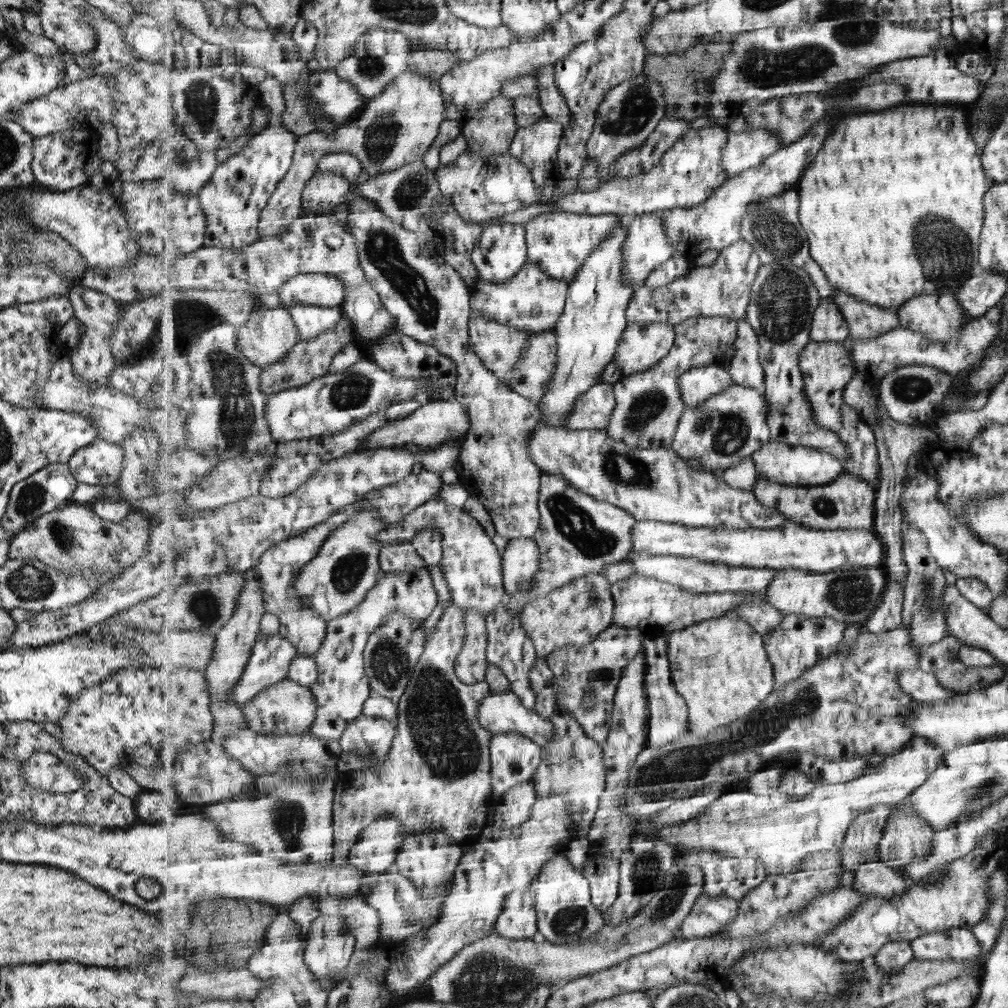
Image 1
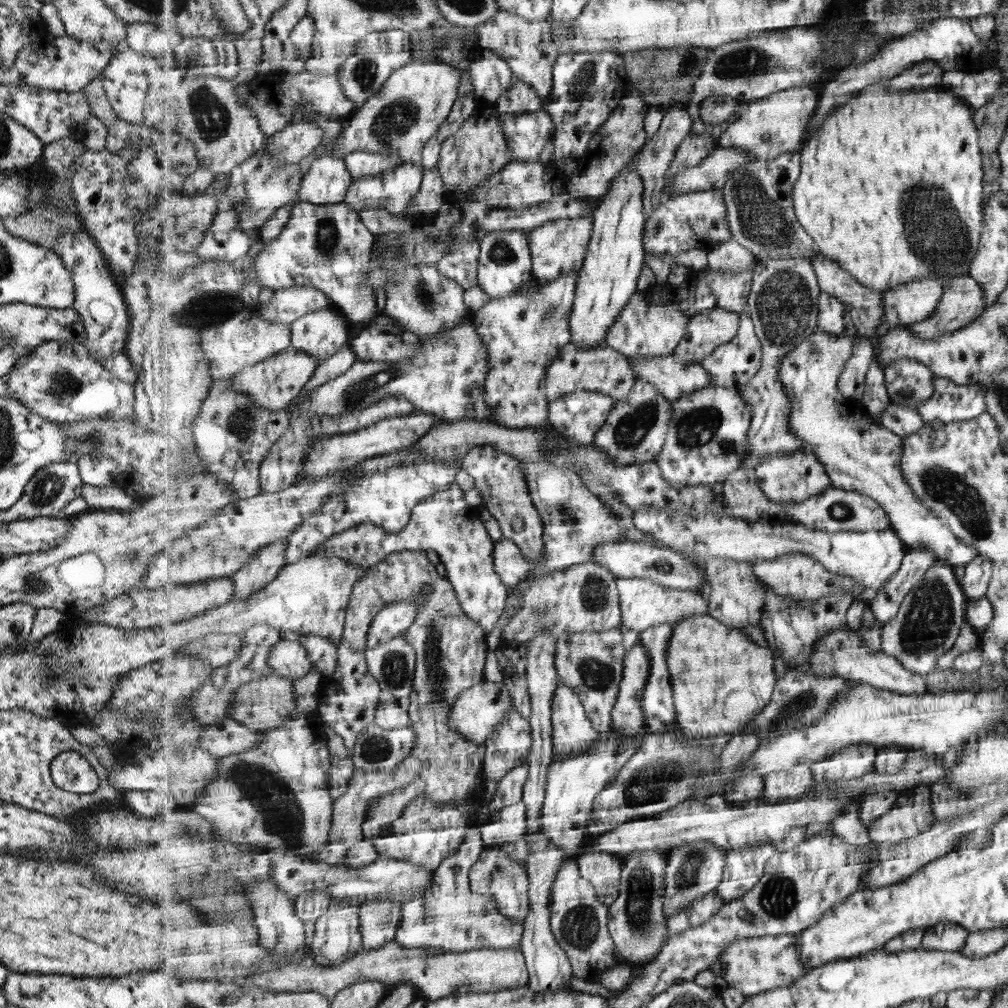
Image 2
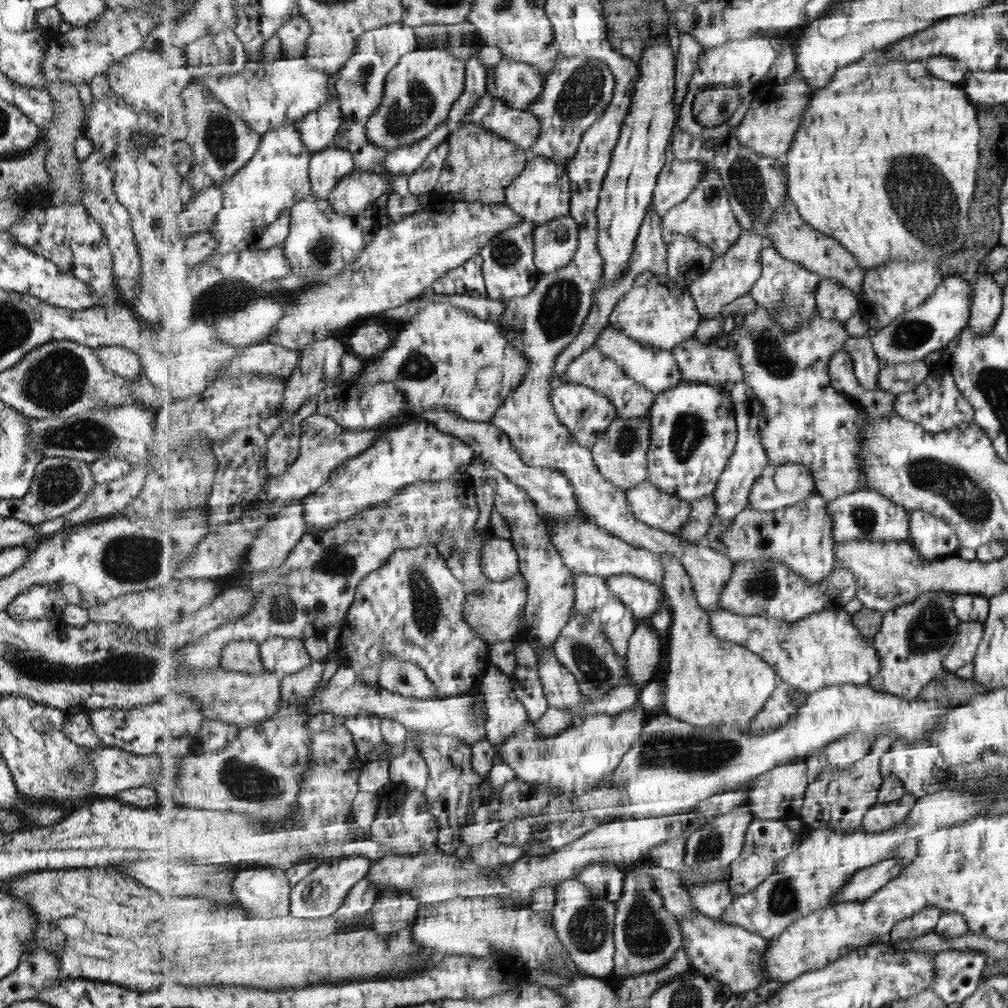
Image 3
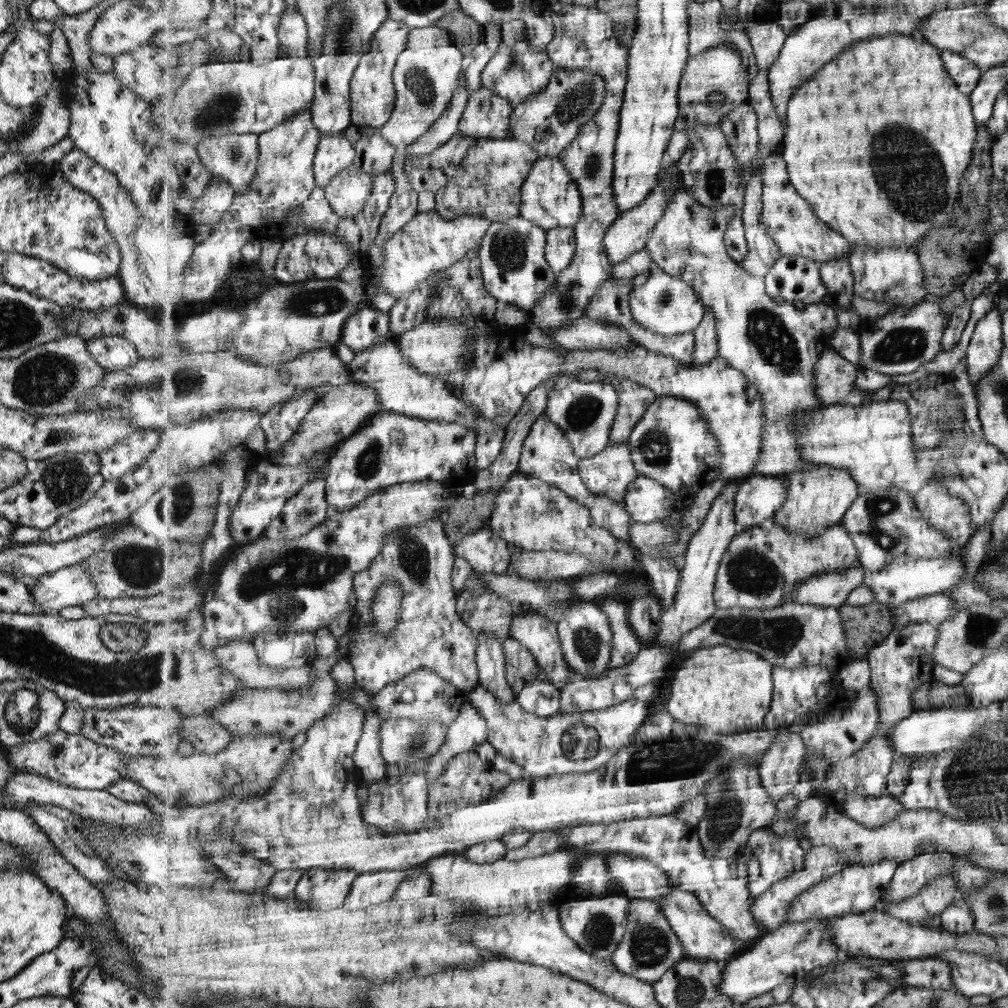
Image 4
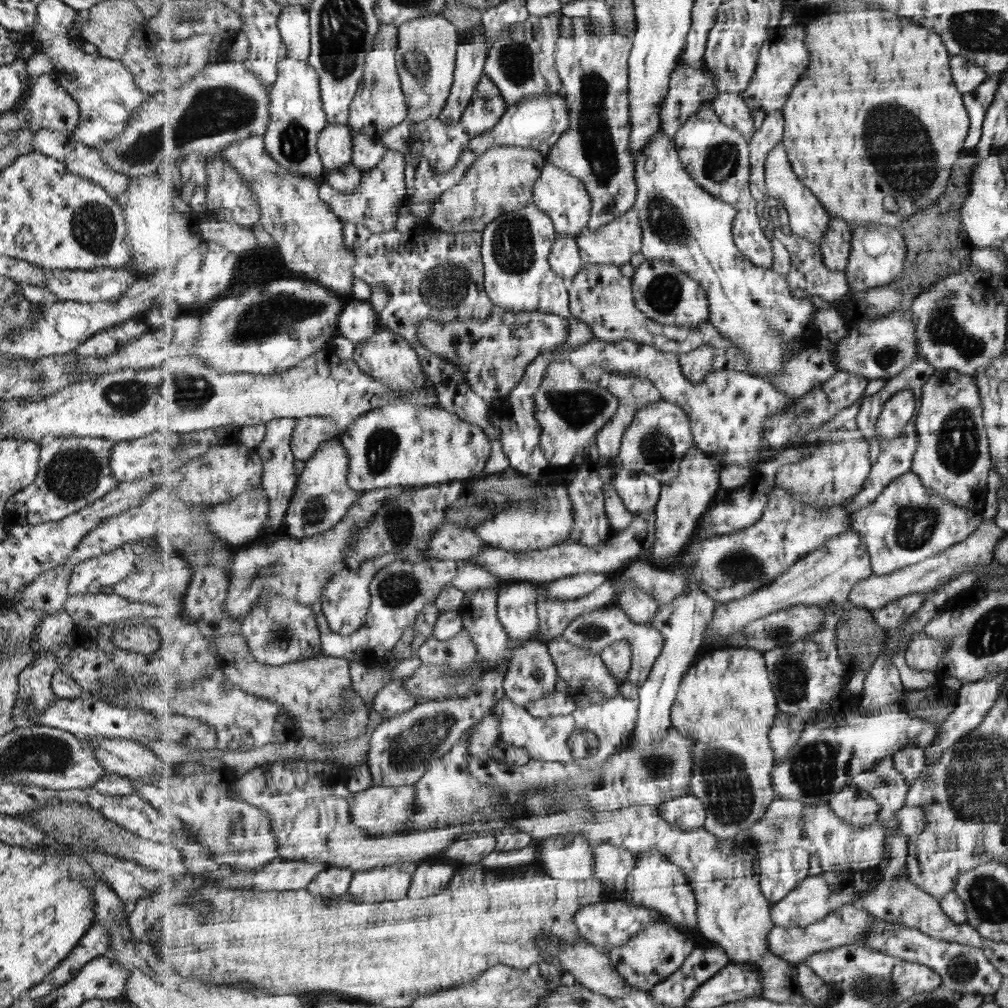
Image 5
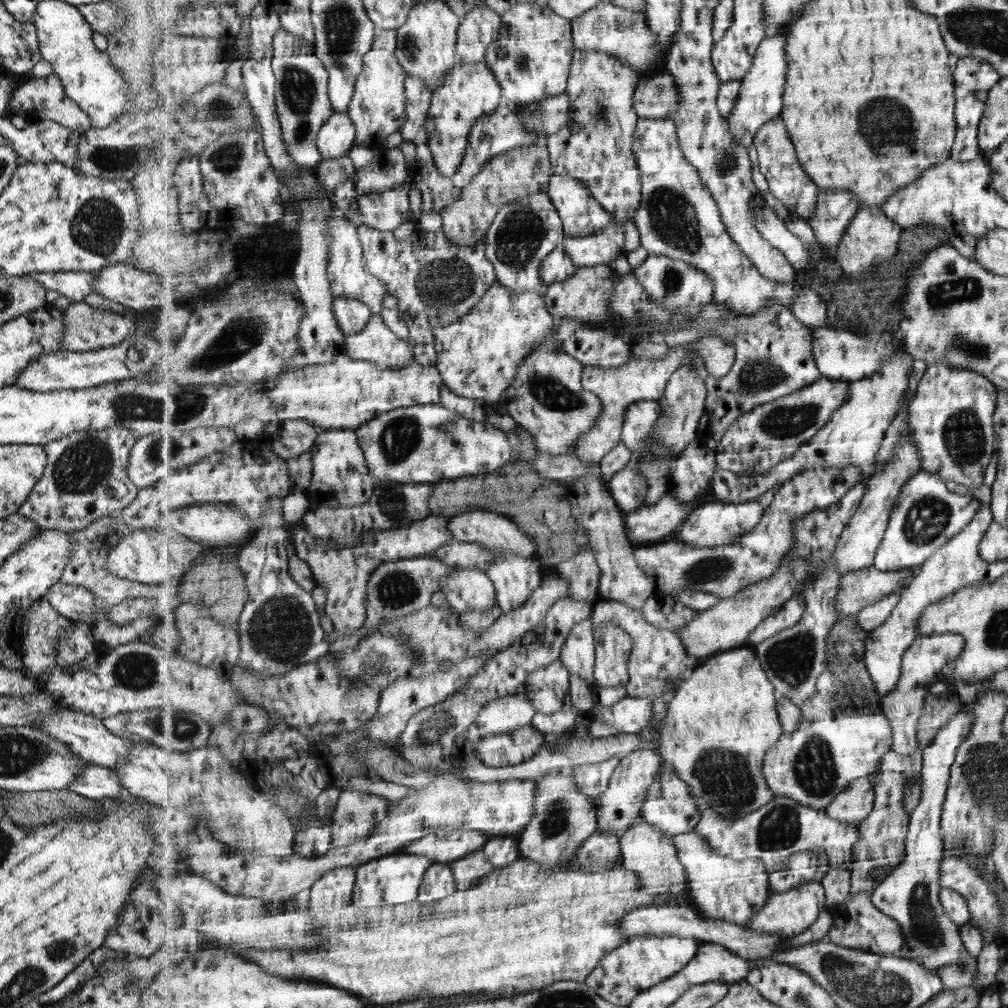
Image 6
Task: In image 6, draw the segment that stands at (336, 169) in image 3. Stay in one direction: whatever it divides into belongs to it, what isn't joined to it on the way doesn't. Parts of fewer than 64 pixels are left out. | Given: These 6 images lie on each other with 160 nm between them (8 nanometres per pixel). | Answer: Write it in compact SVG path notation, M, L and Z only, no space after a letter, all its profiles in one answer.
M334 112L318 134L322 158L335 159L348 155L356 144L357 126L348 113Z

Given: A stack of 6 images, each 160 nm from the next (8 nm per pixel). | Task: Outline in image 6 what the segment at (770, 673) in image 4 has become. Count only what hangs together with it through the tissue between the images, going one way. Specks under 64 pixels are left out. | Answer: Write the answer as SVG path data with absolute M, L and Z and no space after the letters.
M746 645L707 657L678 686L663 726L658 730L660 746L655 750L661 755L663 765L673 767L689 786L692 795L705 800L725 819L741 820L777 798L763 776L766 755L783 736L777 697L776 686L753 647Z

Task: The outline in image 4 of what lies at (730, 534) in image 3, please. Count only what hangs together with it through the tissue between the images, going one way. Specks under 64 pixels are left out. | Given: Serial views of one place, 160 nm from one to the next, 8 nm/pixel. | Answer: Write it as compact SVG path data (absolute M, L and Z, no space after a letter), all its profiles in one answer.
M831 464L812 465L810 468L800 468L777 477L783 477L790 487L787 502L775 513L773 521L791 533L804 534L808 538L816 538L830 526L842 522L845 513L860 497L862 490L850 470Z

